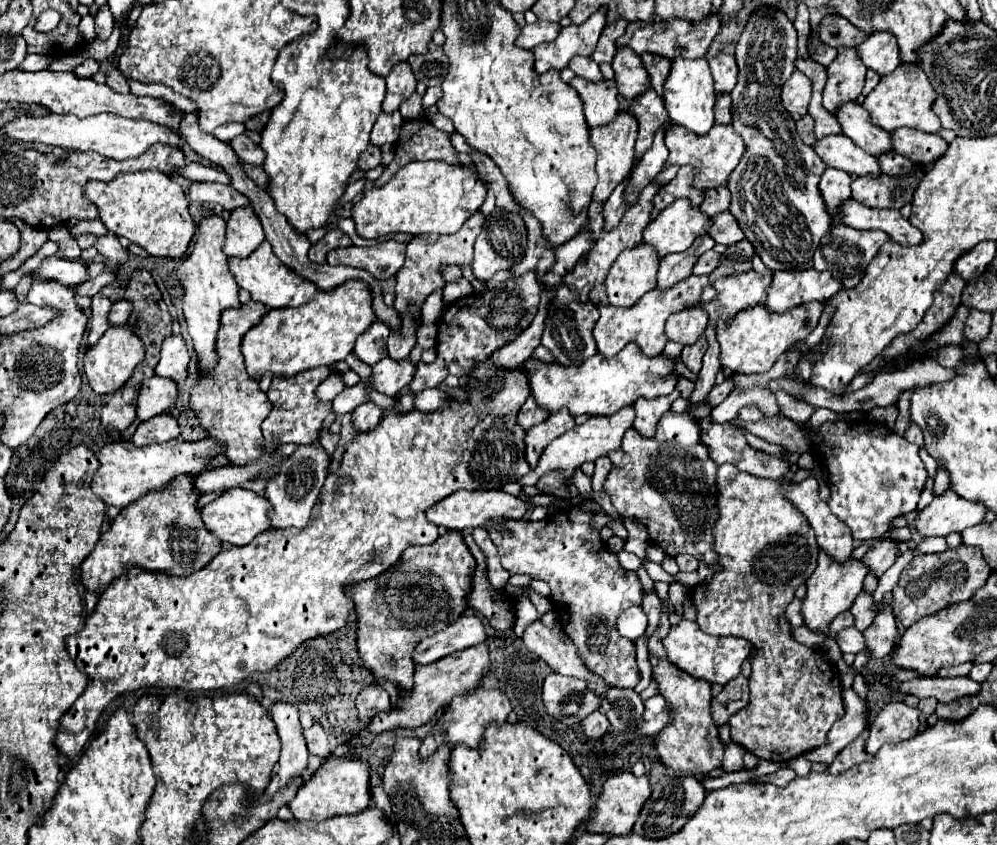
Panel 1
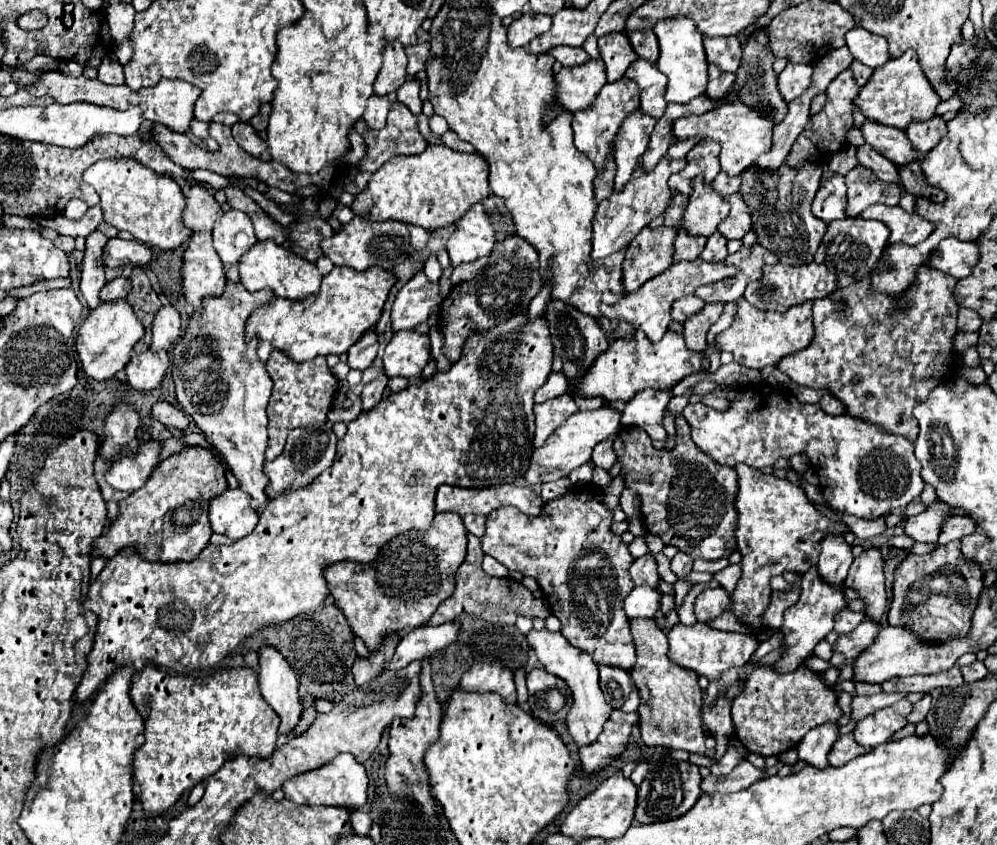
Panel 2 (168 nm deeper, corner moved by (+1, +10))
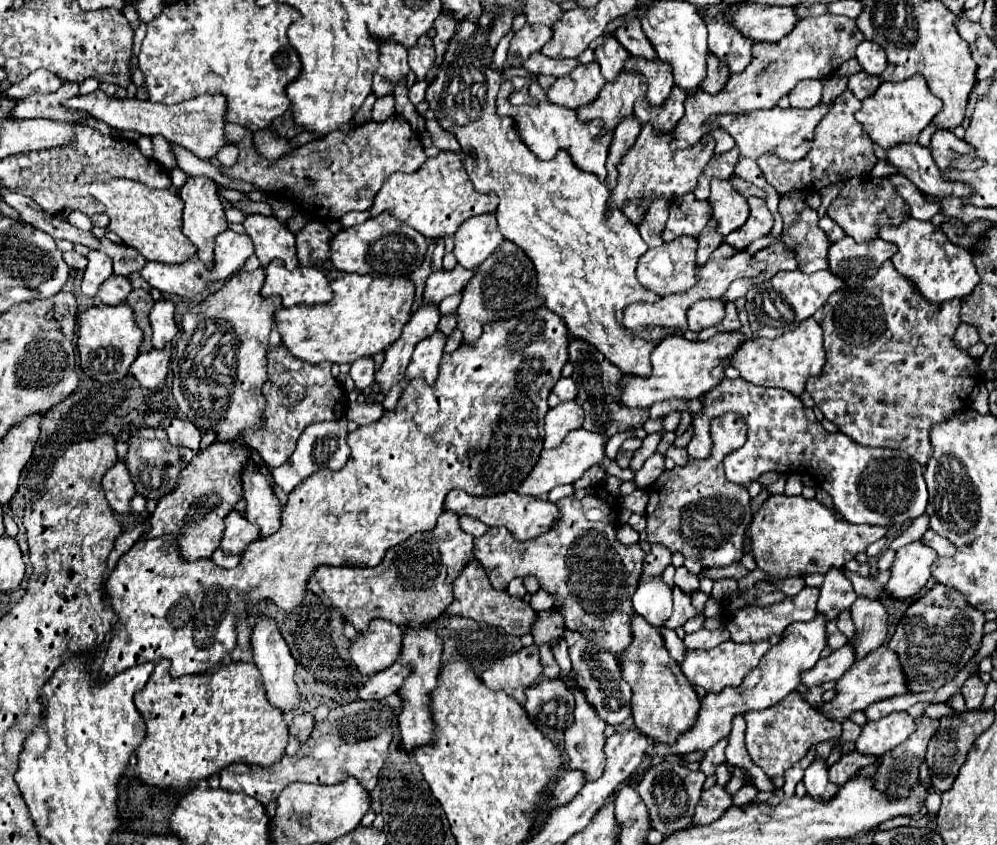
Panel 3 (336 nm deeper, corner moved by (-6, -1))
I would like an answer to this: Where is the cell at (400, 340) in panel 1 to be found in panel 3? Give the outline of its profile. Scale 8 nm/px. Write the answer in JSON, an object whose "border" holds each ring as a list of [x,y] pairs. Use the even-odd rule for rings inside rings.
{"border":[[[457,265],[453,271],[437,271],[427,279],[425,293],[423,293],[423,305],[439,305],[447,295],[461,293],[467,281],[473,277],[475,271],[461,269]]]}

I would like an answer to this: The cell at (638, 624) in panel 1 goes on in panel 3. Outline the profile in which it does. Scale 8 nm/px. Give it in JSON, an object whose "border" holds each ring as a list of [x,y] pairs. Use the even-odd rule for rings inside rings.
{"border":[[[663,579],[639,581],[633,595],[633,609],[653,627],[661,627],[671,615],[671,587]]]}

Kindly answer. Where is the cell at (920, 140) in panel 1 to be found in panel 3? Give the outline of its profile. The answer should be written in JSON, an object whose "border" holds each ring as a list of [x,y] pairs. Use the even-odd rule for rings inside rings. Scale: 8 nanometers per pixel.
{"border":[[[939,129],[933,133],[929,151],[939,169],[947,169],[949,165],[957,165],[957,169],[975,169],[981,165],[973,157],[973,149],[965,141],[957,139],[949,129]]]}

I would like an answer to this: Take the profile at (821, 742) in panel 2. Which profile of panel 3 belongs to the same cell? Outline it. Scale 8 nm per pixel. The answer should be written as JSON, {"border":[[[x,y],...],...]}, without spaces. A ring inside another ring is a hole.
{"border":[[[817,757],[805,769],[803,783],[805,783],[809,795],[813,795],[817,799],[829,799],[839,789],[835,783],[829,781],[829,765],[827,765],[827,759],[825,757]]]}

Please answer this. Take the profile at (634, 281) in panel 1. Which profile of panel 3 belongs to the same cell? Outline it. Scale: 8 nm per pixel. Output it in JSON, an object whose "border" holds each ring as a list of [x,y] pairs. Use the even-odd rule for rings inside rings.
{"border":[[[677,237],[669,243],[663,243],[661,247],[655,247],[655,249],[649,249],[641,259],[639,259],[639,265],[637,265],[637,279],[639,283],[657,293],[657,295],[669,295],[669,293],[681,293],[685,289],[689,289],[691,285],[695,285],[695,271],[697,271],[697,265],[693,261],[695,257],[695,249],[697,249],[697,239],[693,237]]]}

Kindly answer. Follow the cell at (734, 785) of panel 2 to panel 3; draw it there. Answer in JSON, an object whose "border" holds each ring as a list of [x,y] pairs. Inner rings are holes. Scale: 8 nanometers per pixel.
{"border":[[[713,785],[711,789],[705,789],[701,795],[701,801],[695,809],[693,825],[709,825],[717,821],[725,809],[733,805],[733,795],[727,793],[723,785]]]}

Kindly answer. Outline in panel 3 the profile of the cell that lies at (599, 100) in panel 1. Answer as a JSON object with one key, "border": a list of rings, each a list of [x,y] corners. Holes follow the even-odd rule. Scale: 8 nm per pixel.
{"border":[[[593,61],[589,65],[579,65],[565,77],[559,77],[555,85],[547,89],[547,99],[555,105],[579,109],[593,103],[605,83],[607,81],[601,75],[597,61]]]}

